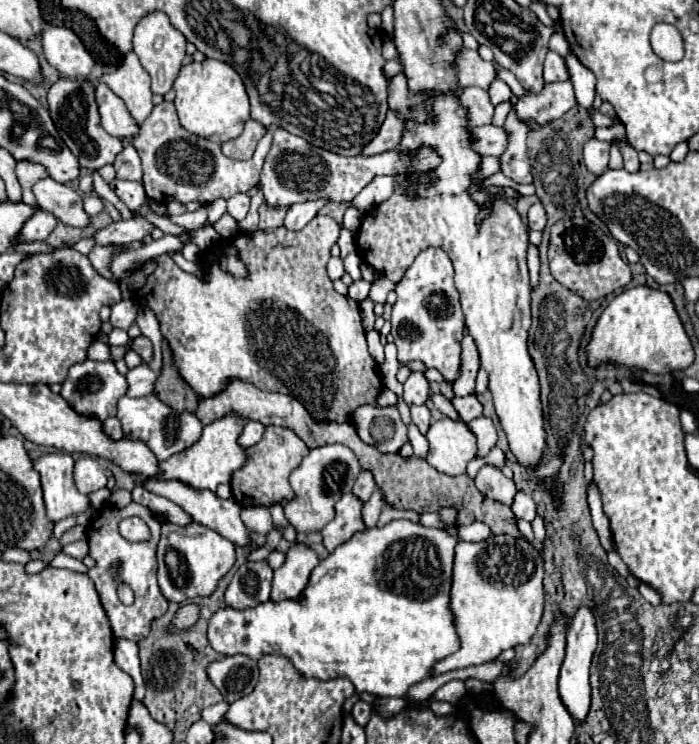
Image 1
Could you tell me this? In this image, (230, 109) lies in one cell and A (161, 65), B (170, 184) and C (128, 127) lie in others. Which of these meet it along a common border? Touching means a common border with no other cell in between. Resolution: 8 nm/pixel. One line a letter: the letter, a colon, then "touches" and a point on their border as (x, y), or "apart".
A: touches (177, 77)
B: touches (188, 130)
C: apart

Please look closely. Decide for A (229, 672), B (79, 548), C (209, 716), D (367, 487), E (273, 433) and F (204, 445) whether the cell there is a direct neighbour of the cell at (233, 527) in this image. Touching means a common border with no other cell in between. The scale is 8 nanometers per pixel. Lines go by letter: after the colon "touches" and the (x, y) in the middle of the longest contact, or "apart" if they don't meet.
A: apart
B: apart
C: apart
D: apart
E: touches (236, 502)
F: touches (184, 483)

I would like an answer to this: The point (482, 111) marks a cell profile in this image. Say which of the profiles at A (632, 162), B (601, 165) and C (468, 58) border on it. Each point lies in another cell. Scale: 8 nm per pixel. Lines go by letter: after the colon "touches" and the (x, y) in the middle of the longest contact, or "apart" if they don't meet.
A: apart
B: apart
C: touches (475, 86)

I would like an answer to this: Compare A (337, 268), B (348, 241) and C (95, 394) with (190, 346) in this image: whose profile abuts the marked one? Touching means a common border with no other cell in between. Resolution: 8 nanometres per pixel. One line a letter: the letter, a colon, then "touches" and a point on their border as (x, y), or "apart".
A: touches (326, 270)
B: touches (339, 234)
C: apart

